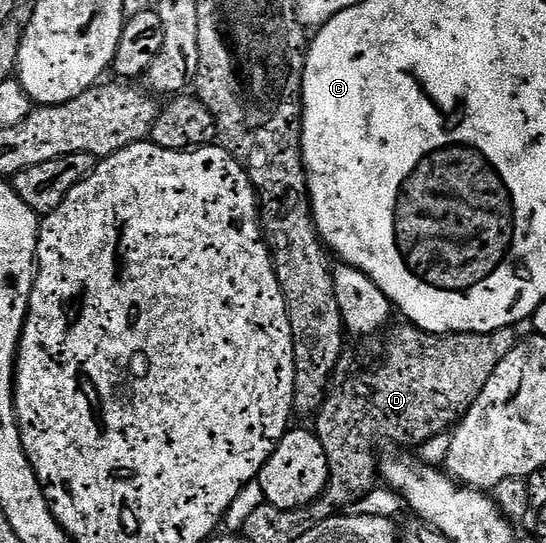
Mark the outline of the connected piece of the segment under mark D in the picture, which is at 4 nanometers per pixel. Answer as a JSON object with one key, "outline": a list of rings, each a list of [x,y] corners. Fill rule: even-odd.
{"outline":[[[409,322],[401,323],[395,323],[385,333],[382,361],[375,368],[361,368],[356,361],[346,358],[338,361],[330,377],[326,400],[316,413],[316,435],[330,457],[330,482],[318,501],[334,504],[334,509],[339,513],[346,508],[346,504],[360,499],[373,486],[370,459],[374,456],[374,444],[420,446],[433,436],[441,436],[453,429],[466,415],[466,411],[474,406],[476,398],[480,398],[484,386],[488,386],[492,370],[500,366],[502,359],[516,347],[520,339],[514,328],[501,328],[495,332],[425,332]]]}

